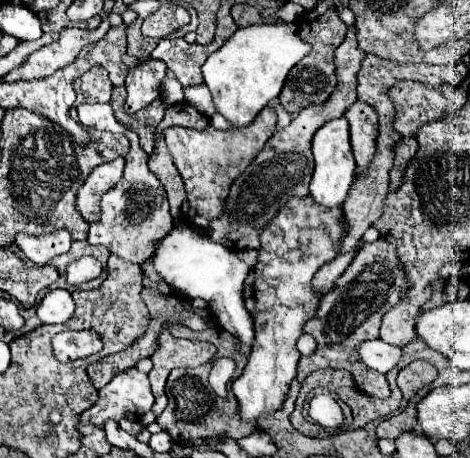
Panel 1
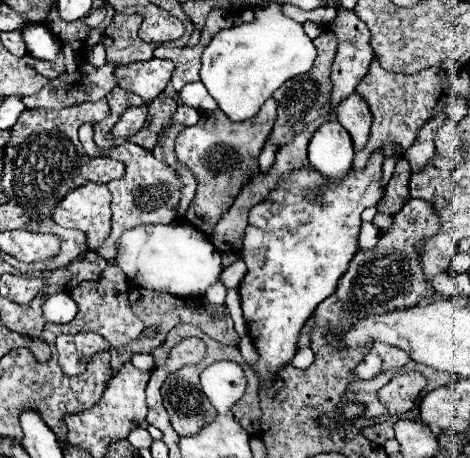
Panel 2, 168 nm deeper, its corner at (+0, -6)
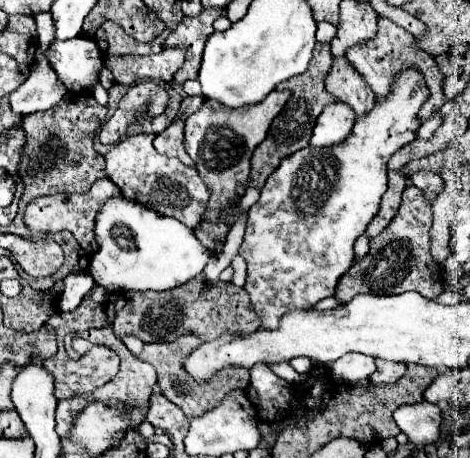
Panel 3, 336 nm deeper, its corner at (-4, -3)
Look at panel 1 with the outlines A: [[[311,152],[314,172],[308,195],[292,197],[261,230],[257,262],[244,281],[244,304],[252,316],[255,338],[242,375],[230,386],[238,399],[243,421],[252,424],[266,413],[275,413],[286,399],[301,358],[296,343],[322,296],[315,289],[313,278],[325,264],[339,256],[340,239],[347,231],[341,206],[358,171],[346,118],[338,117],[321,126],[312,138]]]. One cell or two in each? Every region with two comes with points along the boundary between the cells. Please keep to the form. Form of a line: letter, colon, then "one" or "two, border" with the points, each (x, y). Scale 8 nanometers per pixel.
A: two, border (309, 193), (319, 204), (326, 205), (329, 208), (340, 207)

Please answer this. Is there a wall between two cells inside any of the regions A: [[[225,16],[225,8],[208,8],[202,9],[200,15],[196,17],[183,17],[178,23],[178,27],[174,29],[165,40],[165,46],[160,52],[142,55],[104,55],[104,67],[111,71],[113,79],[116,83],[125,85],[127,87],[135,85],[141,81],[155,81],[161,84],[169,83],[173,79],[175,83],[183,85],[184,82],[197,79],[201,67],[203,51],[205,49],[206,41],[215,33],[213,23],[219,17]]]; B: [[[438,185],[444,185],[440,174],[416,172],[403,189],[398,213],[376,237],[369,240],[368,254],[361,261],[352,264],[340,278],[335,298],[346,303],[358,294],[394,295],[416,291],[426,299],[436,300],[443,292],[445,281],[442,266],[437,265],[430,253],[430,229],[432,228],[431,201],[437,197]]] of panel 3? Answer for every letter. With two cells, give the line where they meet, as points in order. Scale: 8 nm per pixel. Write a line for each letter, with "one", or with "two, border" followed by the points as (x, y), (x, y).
A: two, border (166, 45), (181, 43), (186, 50), (183, 63), (175, 71), (173, 78)
B: two, border (408, 183), (413, 184), (430, 201)

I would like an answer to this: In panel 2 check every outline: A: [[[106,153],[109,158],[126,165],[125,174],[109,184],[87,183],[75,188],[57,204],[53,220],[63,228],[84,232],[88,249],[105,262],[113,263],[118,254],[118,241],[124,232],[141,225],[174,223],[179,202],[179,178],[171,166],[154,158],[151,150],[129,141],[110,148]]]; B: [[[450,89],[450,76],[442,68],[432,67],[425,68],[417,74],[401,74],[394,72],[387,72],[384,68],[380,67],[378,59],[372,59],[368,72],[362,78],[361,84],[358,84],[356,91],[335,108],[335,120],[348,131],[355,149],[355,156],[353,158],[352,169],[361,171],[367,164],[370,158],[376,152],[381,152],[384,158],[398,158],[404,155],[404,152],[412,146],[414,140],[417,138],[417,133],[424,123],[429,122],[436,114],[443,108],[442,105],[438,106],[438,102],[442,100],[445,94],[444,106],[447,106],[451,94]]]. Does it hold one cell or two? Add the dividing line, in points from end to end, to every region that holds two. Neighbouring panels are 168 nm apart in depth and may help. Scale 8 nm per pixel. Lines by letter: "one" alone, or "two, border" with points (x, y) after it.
A: two, border (107, 184), (106, 186), (110, 194), (109, 234), (94, 250)
B: two, border (355, 92), (365, 101), (372, 117), (368, 139), (360, 150), (355, 151)

